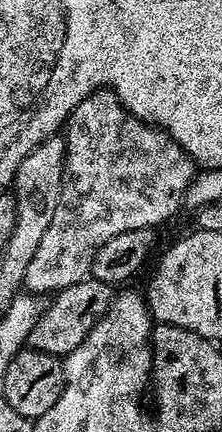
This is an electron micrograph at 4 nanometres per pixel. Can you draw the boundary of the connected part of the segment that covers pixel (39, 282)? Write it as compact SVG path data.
M108 89L99 90L87 96L69 115L63 128L63 134L65 136L65 172L61 182L59 205L55 205L55 217L51 217L51 225L43 232L43 237L39 240L39 249L35 249L35 257L31 257L31 265L27 265L27 277L23 284L26 292L38 297L52 296L54 293L86 279L92 272L95 253L99 253L99 249L103 245L107 245L107 241L111 241L111 237L115 237L115 233L127 233L127 229L143 229L144 227L160 228L160 223L165 222L176 213L178 207L180 209L182 206L185 190L191 185L195 174L193 158L166 131L160 131L157 127L152 127L150 123L144 123L142 119L137 119L122 105L117 94Z

